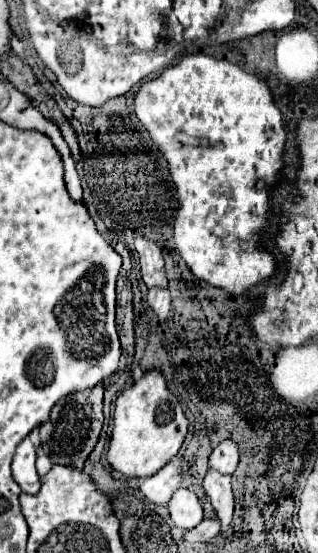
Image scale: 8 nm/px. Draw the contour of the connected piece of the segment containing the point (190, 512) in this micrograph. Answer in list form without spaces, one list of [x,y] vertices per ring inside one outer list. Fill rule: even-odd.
[[[179,488],[167,506],[173,524],[181,530],[191,530],[203,520],[203,508],[199,504],[199,498],[187,488]]]

